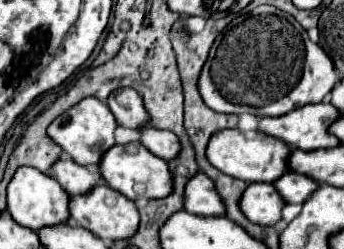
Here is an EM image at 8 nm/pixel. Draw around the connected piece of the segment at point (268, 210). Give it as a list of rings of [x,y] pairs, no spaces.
[[[250,184],[240,200],[240,208],[254,224],[276,226],[282,220],[286,202],[272,184]]]

